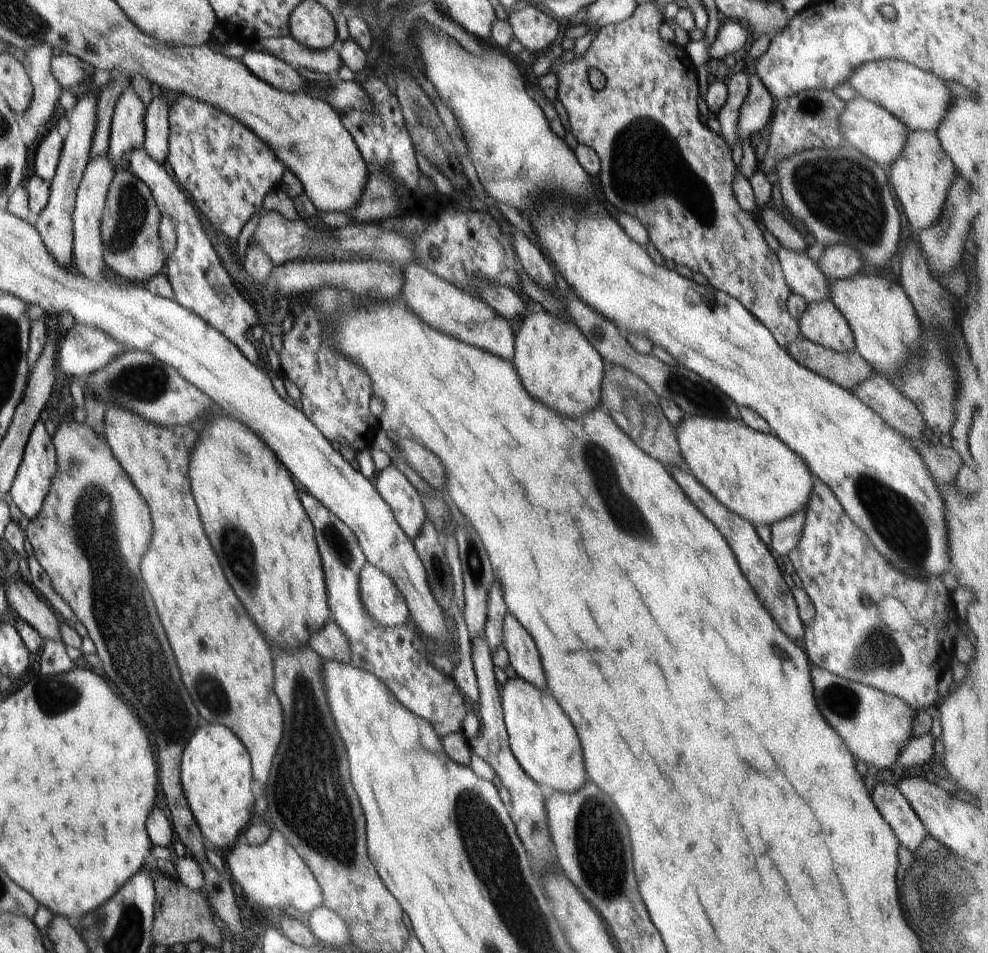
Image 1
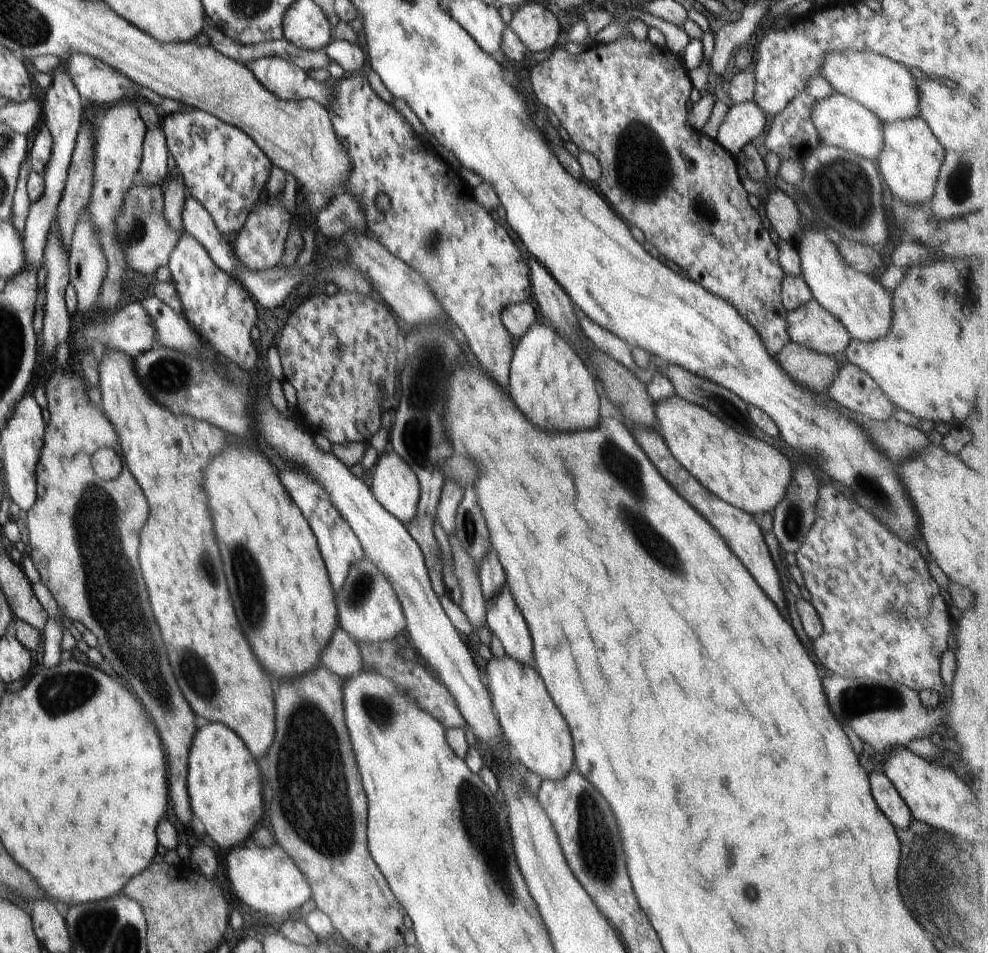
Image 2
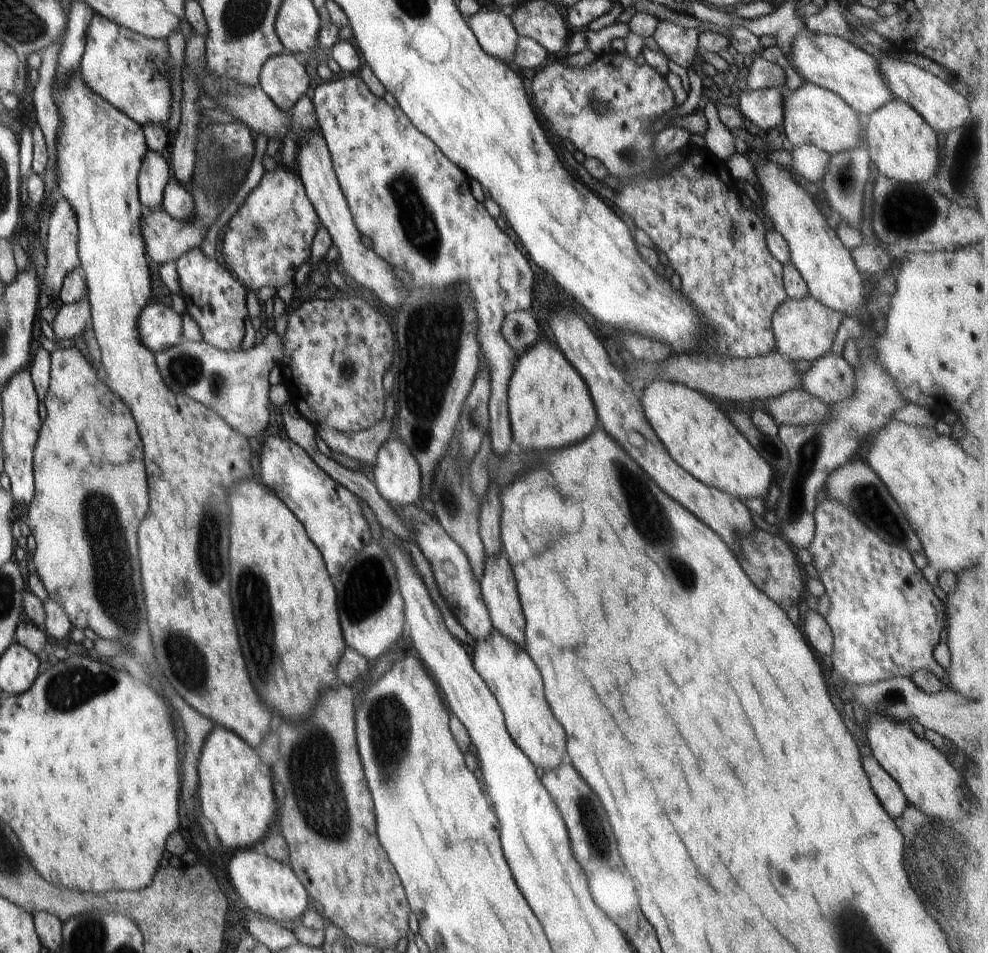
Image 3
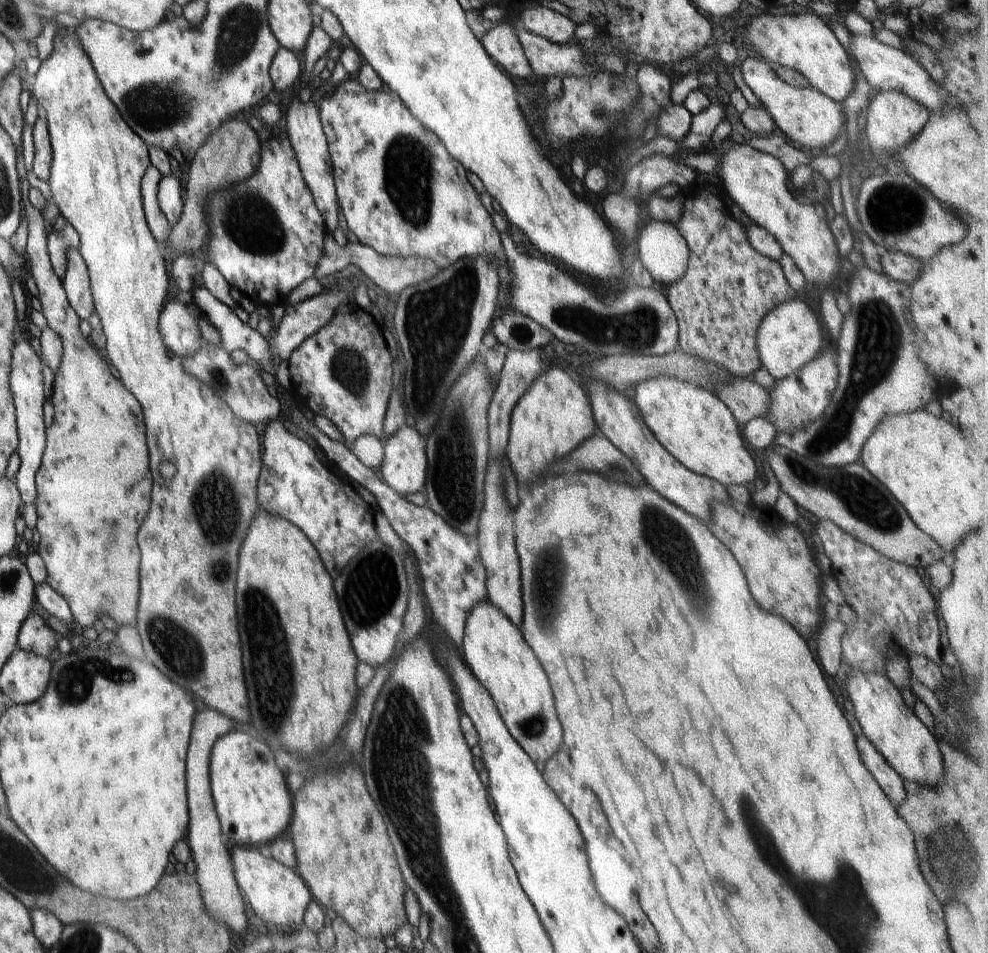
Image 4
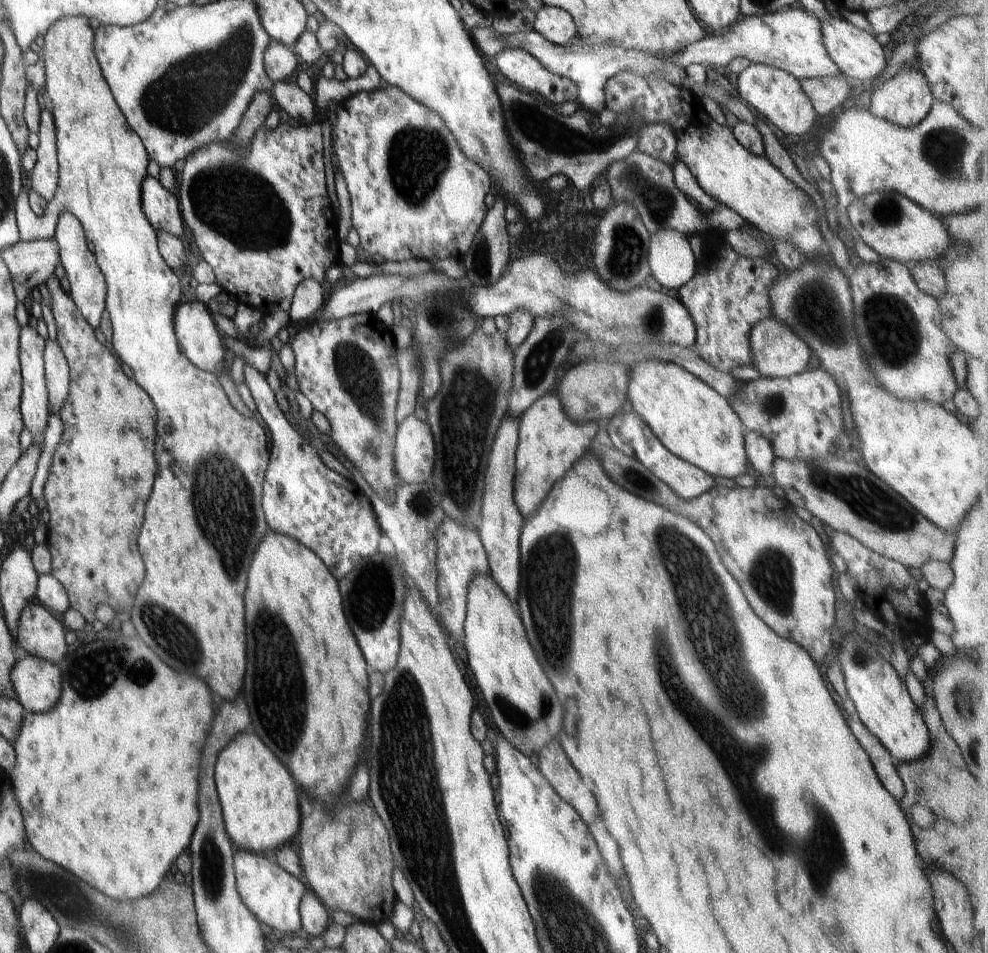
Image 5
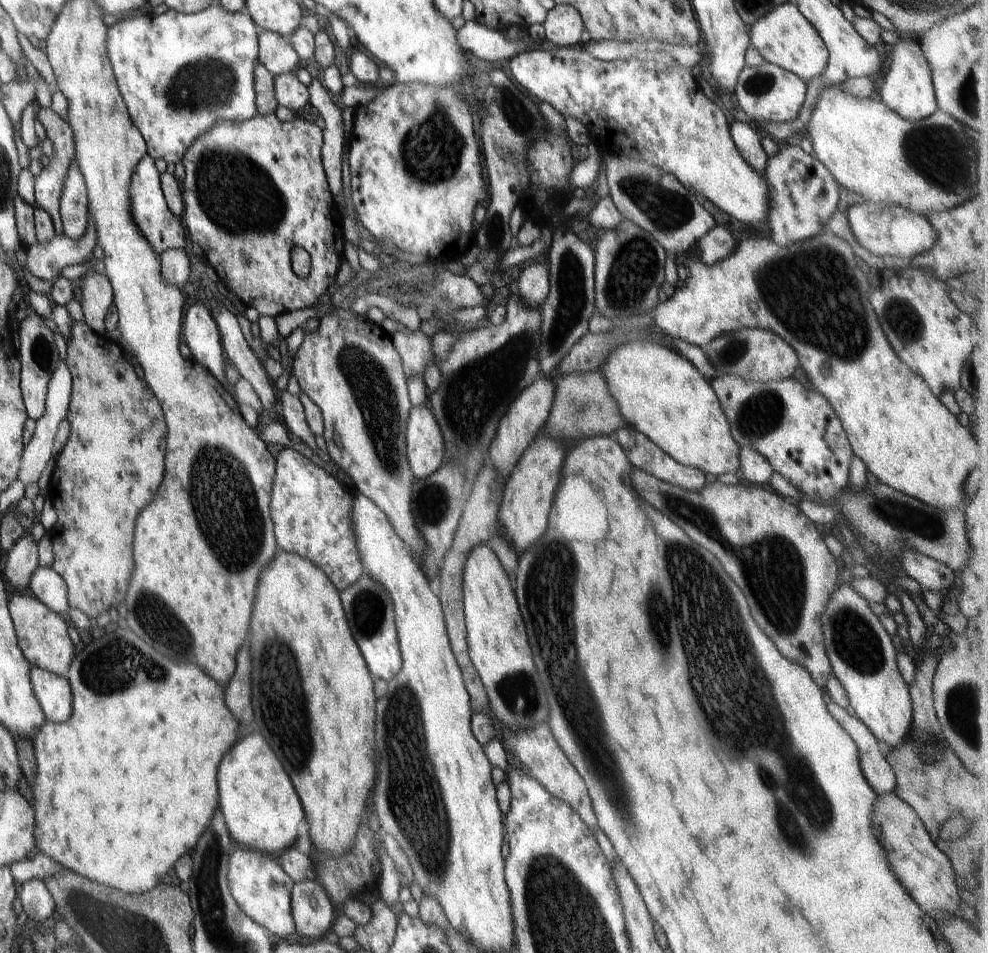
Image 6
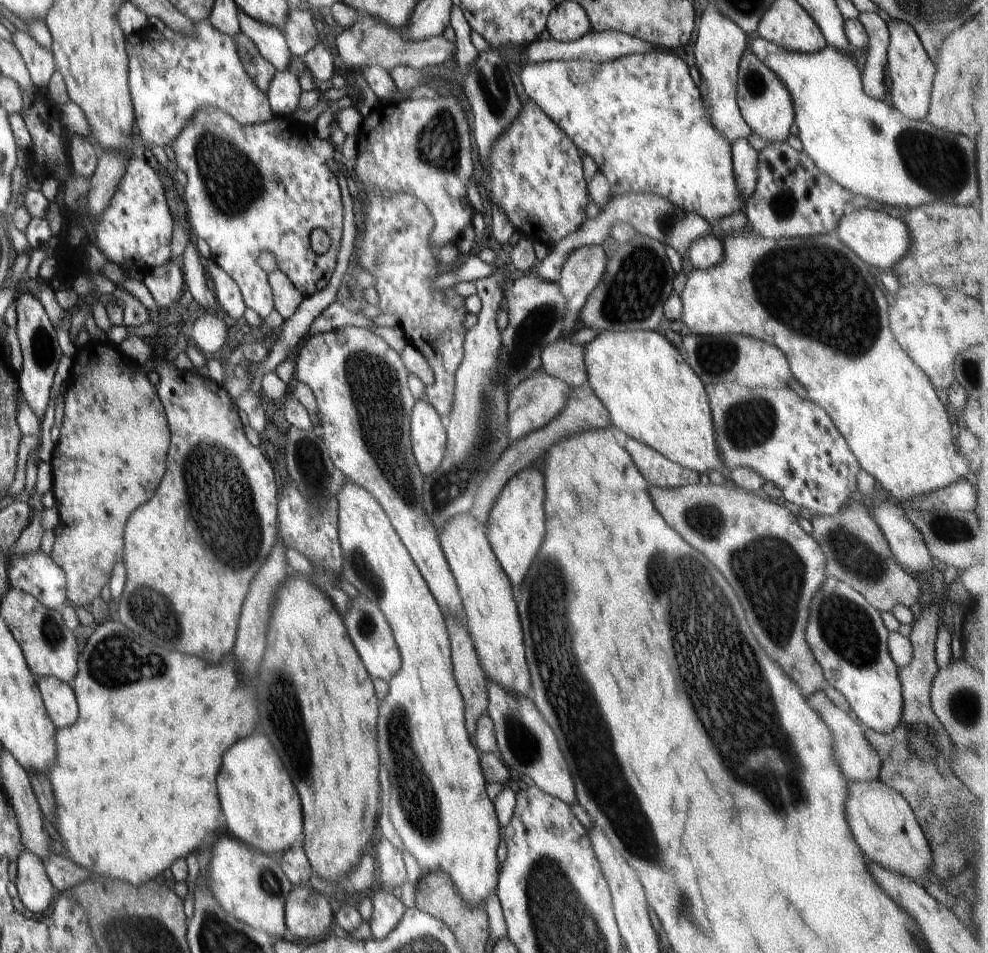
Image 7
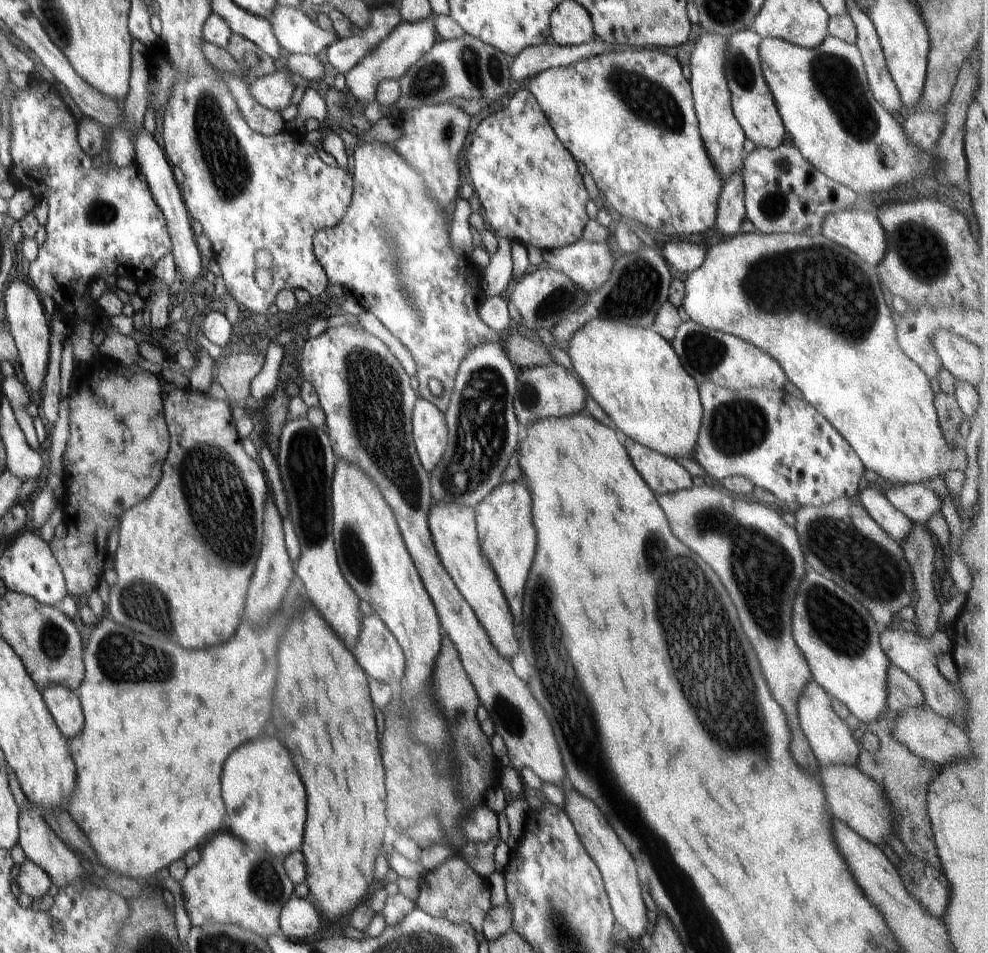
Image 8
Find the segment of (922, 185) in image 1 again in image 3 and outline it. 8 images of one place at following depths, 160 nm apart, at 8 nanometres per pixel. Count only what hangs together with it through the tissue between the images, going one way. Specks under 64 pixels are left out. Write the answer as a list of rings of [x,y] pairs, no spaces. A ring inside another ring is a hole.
[[[899,99],[868,114],[864,121],[865,148],[881,175],[896,182],[928,182],[939,170],[938,138],[934,130],[908,104]]]

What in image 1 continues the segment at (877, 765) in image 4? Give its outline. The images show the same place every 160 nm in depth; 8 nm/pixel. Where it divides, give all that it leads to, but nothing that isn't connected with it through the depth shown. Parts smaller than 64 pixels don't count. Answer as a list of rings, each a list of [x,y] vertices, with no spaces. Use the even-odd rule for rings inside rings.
[[[883,782],[874,786],[874,804],[894,831],[899,844],[909,851],[918,848],[927,835],[922,821],[896,785]]]

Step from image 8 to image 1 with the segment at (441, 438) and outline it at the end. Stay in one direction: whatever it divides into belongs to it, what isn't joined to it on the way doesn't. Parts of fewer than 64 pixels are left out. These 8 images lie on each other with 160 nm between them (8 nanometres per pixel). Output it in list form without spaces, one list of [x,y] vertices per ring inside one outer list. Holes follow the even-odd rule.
[[[393,464],[376,471],[374,488],[392,509],[398,526],[413,542],[427,517],[421,495]]]

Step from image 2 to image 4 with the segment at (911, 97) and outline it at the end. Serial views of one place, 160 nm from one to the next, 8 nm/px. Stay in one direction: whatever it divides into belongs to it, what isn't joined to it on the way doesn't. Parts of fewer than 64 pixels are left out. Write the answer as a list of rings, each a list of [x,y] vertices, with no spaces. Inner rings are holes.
[[[762,13],[752,17],[744,30],[732,39],[742,54],[799,72],[814,89],[837,103],[842,102],[854,88],[855,76],[846,50],[829,25],[815,13]]]

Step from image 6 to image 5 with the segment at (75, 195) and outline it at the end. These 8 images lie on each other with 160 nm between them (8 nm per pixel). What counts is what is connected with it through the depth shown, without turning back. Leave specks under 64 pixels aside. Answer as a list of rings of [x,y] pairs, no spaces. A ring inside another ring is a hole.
[[[63,210],[56,219],[54,238],[59,244],[61,264],[69,280],[69,295],[90,323],[90,326],[98,333],[101,325],[102,313],[107,297],[107,284],[96,262],[94,253],[88,249],[88,241],[82,223],[70,211]]]

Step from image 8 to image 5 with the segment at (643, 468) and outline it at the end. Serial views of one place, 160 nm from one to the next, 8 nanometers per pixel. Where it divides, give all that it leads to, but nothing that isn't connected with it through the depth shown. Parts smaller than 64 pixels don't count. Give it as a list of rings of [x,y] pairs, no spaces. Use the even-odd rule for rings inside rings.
[[[634,411],[617,414],[608,419],[607,432],[614,446],[621,450],[626,456],[638,459],[648,470],[651,470],[664,484],[667,484],[673,493],[676,493],[684,500],[692,500],[707,490],[710,490],[716,483],[714,477],[704,472],[701,468],[678,458],[672,454],[652,432],[652,429]]]

